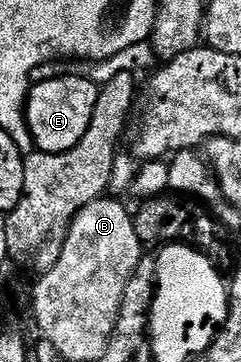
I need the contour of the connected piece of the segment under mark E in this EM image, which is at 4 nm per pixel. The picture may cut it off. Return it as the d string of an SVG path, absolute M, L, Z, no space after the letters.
M53 76L32 85L25 101L24 127L29 128L32 147L39 152L66 152L76 146L91 126L91 114L95 114L98 85L85 76Z

